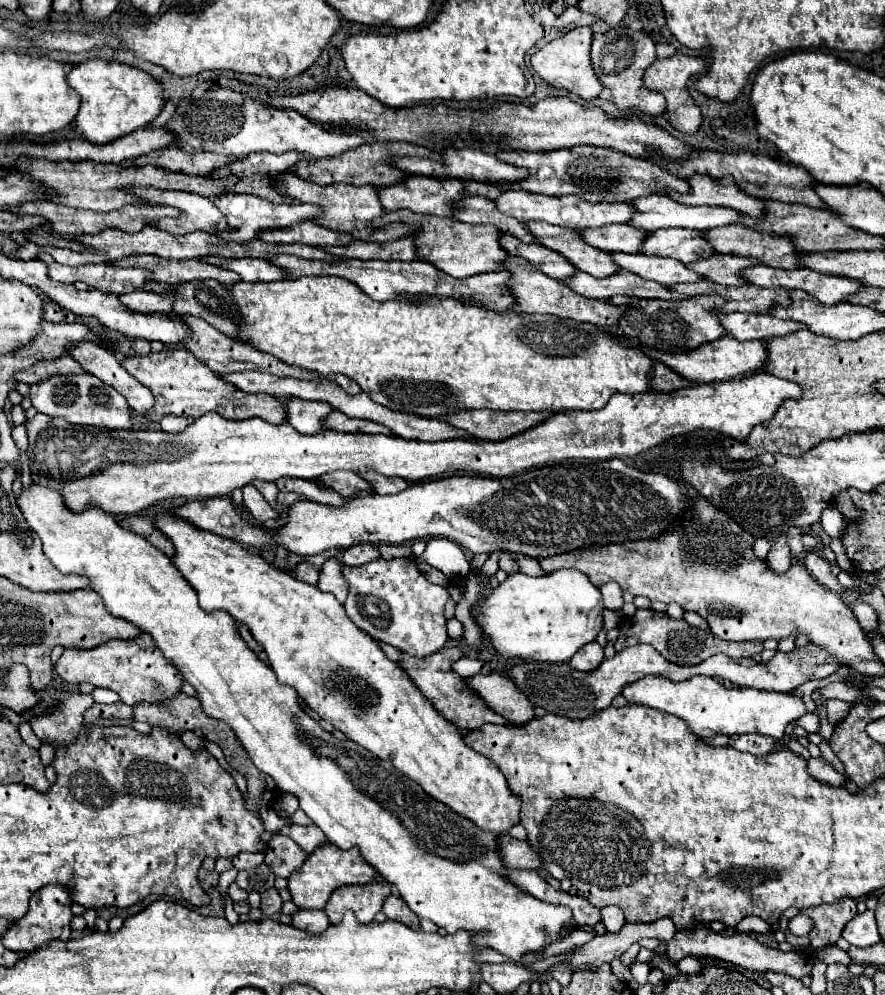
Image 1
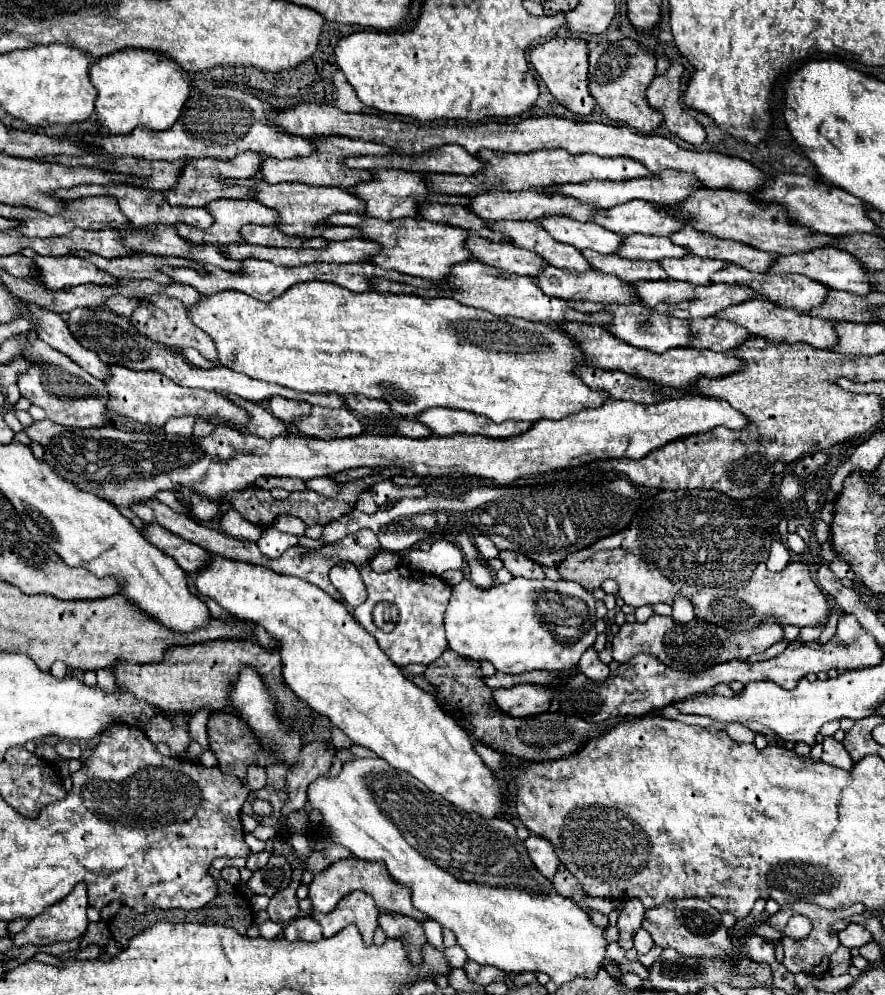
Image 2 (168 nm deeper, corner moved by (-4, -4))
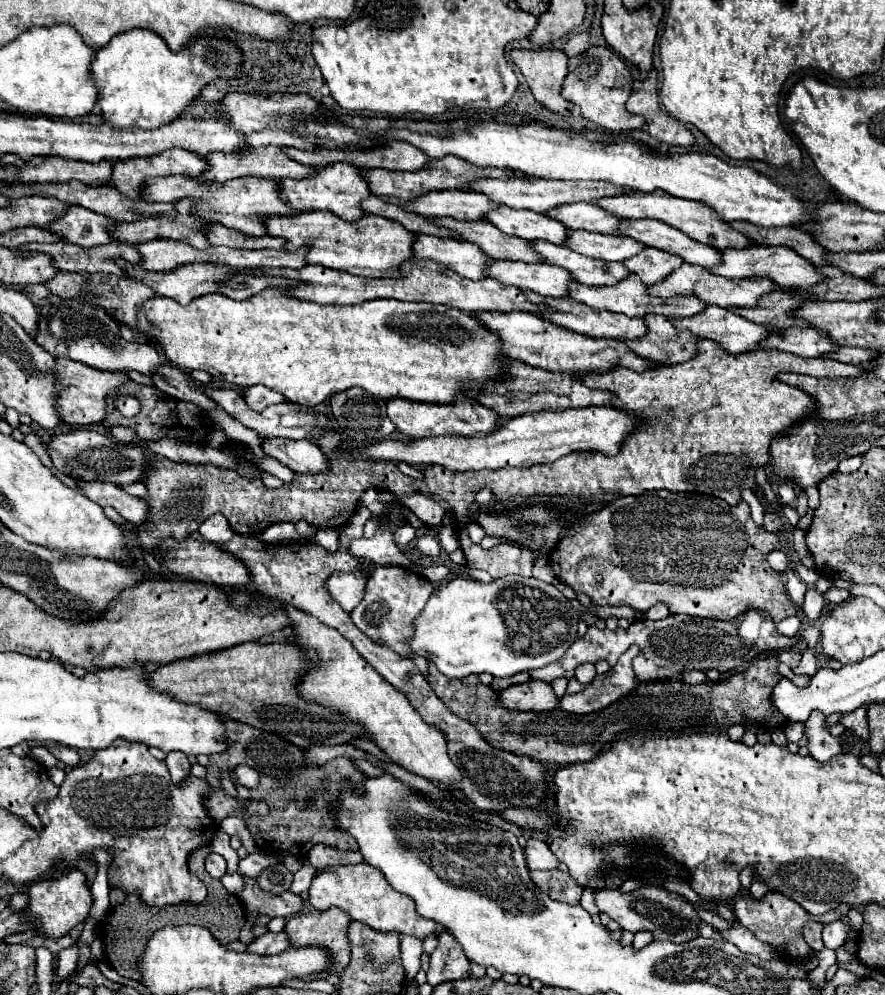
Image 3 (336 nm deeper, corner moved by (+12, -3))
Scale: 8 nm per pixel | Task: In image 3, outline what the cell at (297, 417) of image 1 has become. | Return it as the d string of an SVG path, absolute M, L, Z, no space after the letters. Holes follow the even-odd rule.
M256 385L256 387L248 387L246 393L244 393L244 399L248 403L250 409L254 411L264 411L266 407L270 405L276 405L276 403L282 403L284 401L284 395L264 387L264 385Z

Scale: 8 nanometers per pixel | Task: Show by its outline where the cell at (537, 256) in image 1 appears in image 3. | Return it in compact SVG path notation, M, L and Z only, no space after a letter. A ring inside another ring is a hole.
M416 235L414 257L440 261L448 269L472 281L484 279L486 267L492 261L474 243L468 243L462 239L442 239L432 235Z

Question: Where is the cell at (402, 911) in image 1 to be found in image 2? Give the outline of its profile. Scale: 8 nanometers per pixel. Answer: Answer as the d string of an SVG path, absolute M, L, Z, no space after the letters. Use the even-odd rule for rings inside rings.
M380 914L378 926L384 930L386 938L400 938L404 946L408 946L408 958L412 962L420 962L420 946L426 944L426 936L420 922L412 918L404 918L400 914Z

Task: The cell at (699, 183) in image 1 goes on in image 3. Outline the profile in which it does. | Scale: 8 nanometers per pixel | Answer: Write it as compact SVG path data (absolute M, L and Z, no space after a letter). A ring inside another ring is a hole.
M488 179L488 181L476 181L472 189L480 189L480 193L488 193L492 201L500 201L500 205L514 207L514 209L530 209L538 213L548 213L554 207L578 203L578 201L598 201L602 197L616 197L630 193L618 185L612 185L608 181L558 181L558 179Z

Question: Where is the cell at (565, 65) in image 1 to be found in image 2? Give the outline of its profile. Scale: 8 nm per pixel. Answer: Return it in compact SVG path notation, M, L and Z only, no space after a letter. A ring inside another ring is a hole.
M554 38L550 42L538 44L530 52L530 62L534 64L536 72L540 74L540 78L548 86L548 90L554 94L554 98L562 106L566 106L568 110L572 110L574 114L580 114L580 116L592 114L596 102L592 100L590 92L588 92L588 48L586 48L584 40Z

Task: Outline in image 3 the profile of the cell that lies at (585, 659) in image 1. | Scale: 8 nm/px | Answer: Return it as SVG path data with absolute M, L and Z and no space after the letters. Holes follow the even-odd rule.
M584 663L584 665L578 665L576 667L576 679L580 681L580 683L590 683L592 679L594 679L594 675L596 675L596 669L594 669L594 665L592 663Z

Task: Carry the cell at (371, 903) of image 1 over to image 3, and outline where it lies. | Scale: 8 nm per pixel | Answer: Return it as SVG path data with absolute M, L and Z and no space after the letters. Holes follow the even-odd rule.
M330 907L326 911L296 913L288 919L286 927L294 947L304 945L328 945L332 957L336 957L336 969L344 969L350 961L348 925L352 919L344 909Z

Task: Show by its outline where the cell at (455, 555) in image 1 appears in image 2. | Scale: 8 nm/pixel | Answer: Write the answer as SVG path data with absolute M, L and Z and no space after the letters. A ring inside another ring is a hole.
M436 542L428 552L410 550L404 556L404 564L414 570L422 570L426 574L440 576L446 570L462 570L462 554L452 542Z

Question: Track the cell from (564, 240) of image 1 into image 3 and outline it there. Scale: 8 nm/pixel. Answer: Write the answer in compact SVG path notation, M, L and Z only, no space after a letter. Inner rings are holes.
M452 217L434 219L438 225L448 229L456 229L460 239L476 243L488 257L492 259L506 259L506 261L522 261L522 263L544 263L540 253L534 251L532 241L506 235L490 221L454 221Z

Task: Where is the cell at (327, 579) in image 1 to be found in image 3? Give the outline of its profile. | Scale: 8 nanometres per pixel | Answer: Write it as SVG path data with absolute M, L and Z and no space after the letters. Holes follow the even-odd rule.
M352 571L352 573L332 573L324 587L328 593L332 593L332 599L340 603L340 607L350 613L364 597L364 581L366 575L362 571Z

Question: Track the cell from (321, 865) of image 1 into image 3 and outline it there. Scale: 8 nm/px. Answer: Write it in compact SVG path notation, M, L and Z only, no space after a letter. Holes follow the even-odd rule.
M368 863L336 865L336 867L328 867L324 871L318 871L308 889L308 901L318 911L324 911L324 909L336 905L336 907L348 911L348 915L352 915L354 921L372 925L378 931L396 931L400 935L416 935L418 939L424 939L434 931L436 933L444 931L444 927L438 925L436 921L420 917L412 905L412 899L394 891L388 885L388 881L384 879L382 871Z

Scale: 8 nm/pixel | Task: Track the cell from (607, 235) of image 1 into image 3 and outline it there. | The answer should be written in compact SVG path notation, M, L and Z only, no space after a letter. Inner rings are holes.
M500 207L492 217L488 217L492 225L502 229L508 235L516 235L520 239L538 241L546 239L550 243L564 243L568 239L568 229L560 225L560 221L540 215L536 211L528 209L512 209L512 207Z

